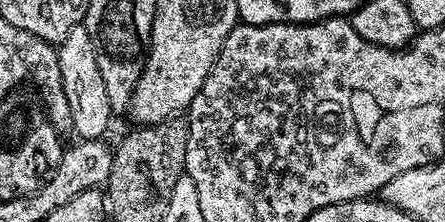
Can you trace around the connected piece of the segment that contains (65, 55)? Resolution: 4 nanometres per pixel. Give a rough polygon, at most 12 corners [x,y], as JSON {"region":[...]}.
{"region":[[74,26],[56,48],[71,129],[99,140],[114,119],[94,38]]}

